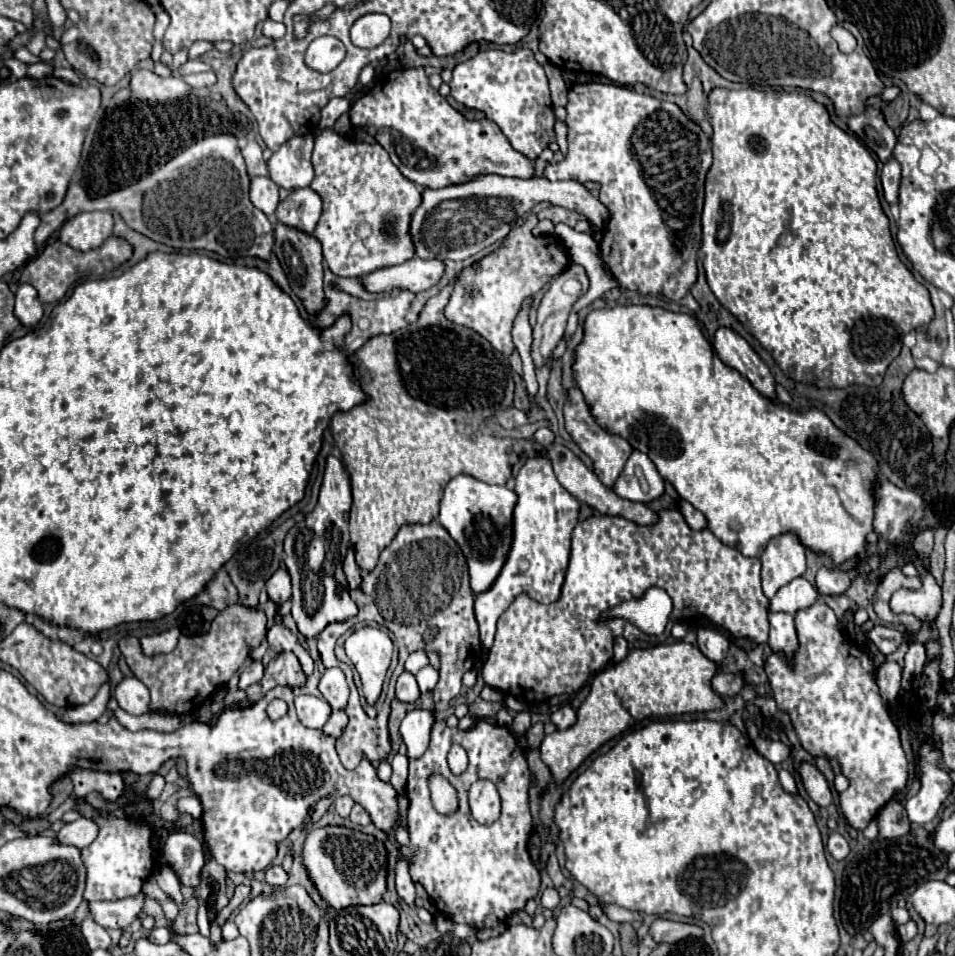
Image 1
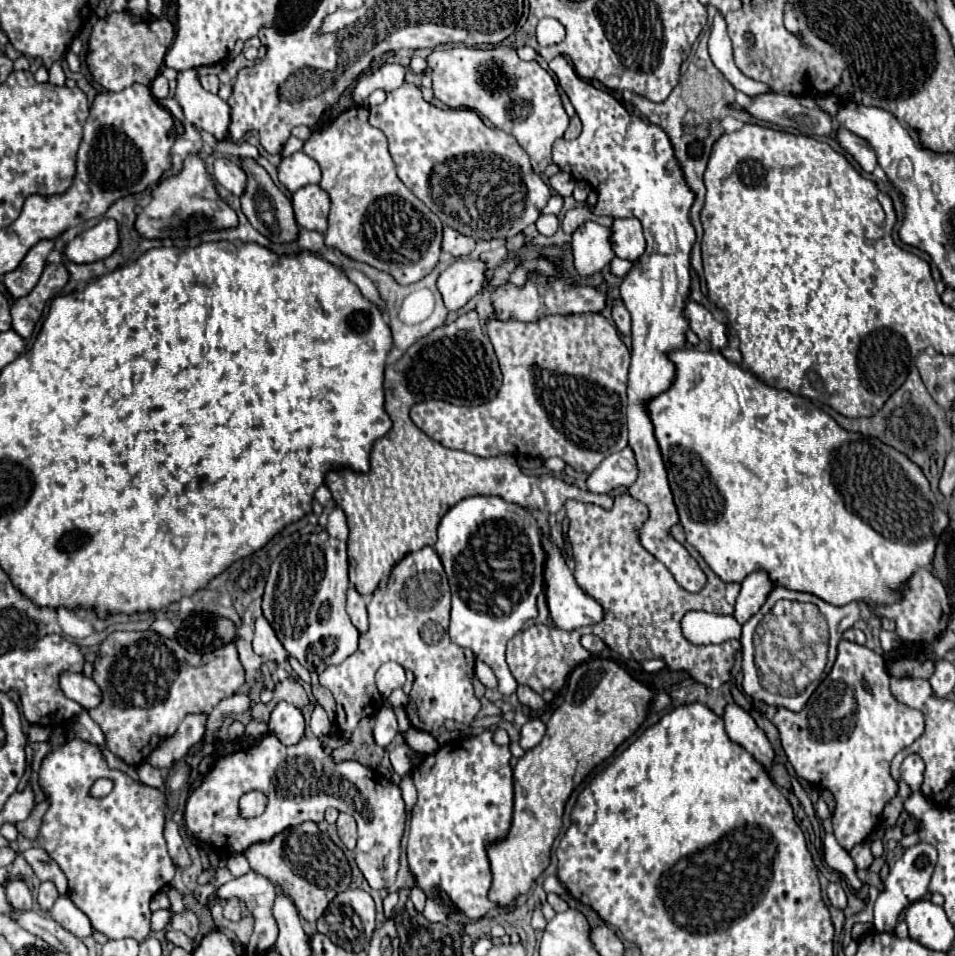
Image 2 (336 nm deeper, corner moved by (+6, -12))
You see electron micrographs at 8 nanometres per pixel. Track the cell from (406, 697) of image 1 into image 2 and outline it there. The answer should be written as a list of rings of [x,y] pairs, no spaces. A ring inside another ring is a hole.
[[[381,709],[375,717],[375,727],[373,727],[373,737],[375,743],[381,747],[389,747],[391,741],[397,735],[397,719],[391,709]]]

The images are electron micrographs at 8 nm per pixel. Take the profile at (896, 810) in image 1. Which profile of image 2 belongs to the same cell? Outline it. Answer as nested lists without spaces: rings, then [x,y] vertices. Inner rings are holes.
[[[867,843],[855,845],[855,849],[851,849],[851,859],[855,861],[857,869],[869,869],[869,865],[873,863],[873,855],[869,851],[869,845]]]

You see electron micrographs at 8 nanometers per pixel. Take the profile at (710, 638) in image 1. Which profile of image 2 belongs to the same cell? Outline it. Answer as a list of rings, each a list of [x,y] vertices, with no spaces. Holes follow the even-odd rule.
[[[727,705],[725,707],[725,729],[727,735],[741,745],[745,751],[749,751],[753,755],[753,759],[757,763],[761,763],[761,767],[769,773],[773,763],[775,763],[775,751],[767,739],[767,735],[757,727],[757,723],[753,721],[753,717],[743,711],[739,705]]]

